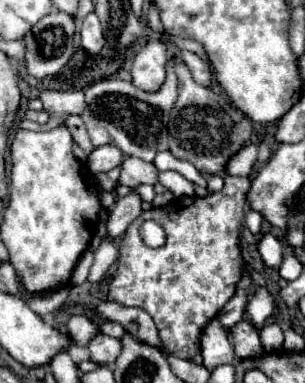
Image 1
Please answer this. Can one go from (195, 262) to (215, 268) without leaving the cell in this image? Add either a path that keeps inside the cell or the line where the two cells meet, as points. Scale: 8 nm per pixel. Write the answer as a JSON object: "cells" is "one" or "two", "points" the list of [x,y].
{"cells":"one","points":[[205,266]]}

